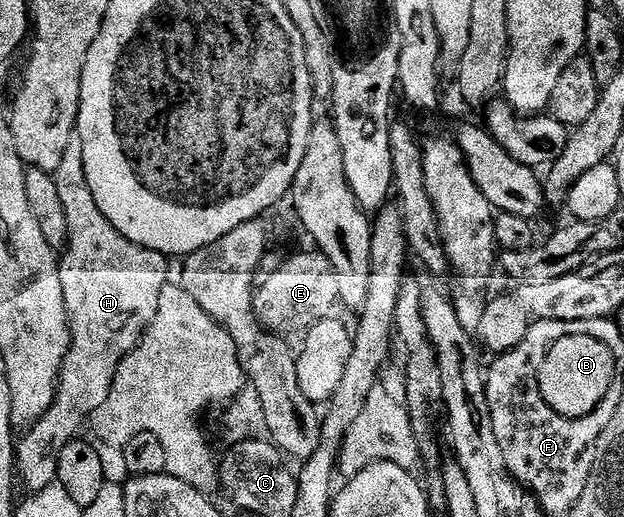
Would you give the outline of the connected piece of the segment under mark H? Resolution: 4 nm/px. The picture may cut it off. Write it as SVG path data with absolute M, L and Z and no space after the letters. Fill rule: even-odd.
M78 141L71 142L65 149L65 157L53 174L61 209L65 209L65 222L69 225L59 272L71 325L71 347L59 374L55 403L17 443L17 475L31 493L58 480L59 454L67 443L76 442L78 435L75 434L86 428L91 414L105 405L119 362L139 346L141 336L155 320L161 289L169 283L168 256L138 247L117 233L105 213L97 209L85 177L83 147Z

